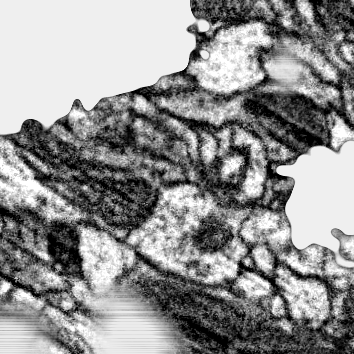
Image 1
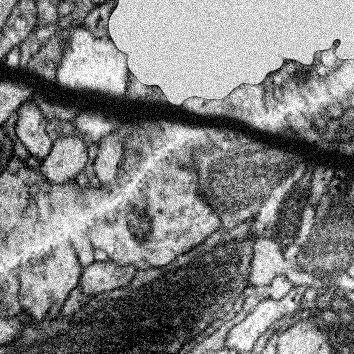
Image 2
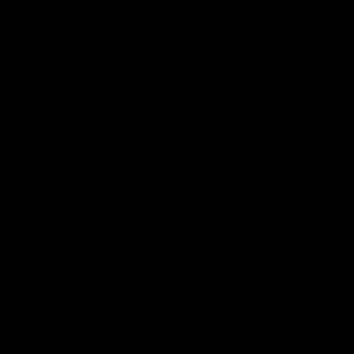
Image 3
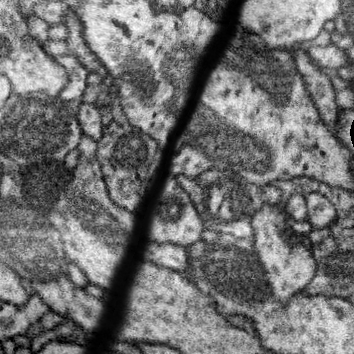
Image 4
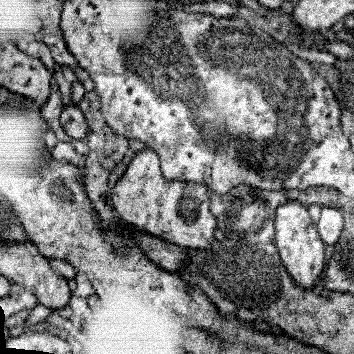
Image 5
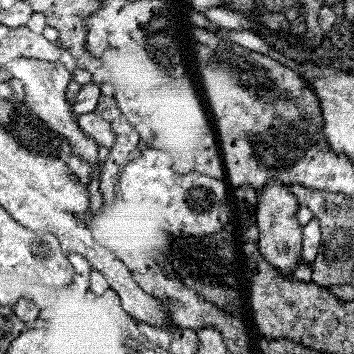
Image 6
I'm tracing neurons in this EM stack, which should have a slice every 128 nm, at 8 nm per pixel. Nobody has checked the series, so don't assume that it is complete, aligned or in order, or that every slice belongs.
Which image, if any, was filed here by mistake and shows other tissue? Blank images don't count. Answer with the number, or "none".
none

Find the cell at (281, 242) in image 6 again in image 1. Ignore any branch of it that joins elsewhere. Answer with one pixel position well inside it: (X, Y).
(307, 299)

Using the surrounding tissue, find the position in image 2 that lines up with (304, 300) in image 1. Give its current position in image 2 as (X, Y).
(44, 293)

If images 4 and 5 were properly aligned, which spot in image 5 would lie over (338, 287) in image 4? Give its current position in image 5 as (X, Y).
(353, 293)

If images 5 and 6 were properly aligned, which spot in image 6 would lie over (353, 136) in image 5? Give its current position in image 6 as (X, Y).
(348, 136)

